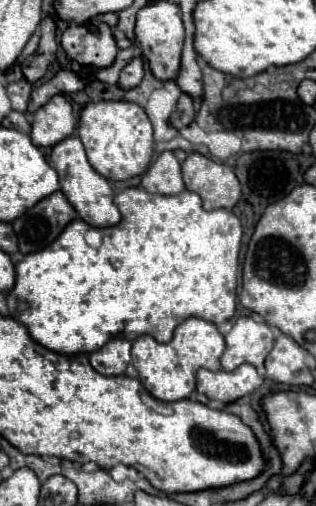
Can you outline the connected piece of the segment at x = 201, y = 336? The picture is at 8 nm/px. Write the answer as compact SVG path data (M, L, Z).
M188 318L176 330L170 342L156 342L152 336L144 334L132 342L132 364L138 370L138 380L142 386L158 400L176 402L188 398L196 390L196 372L200 368L220 370L220 356L224 352L224 336L218 328L202 318Z

